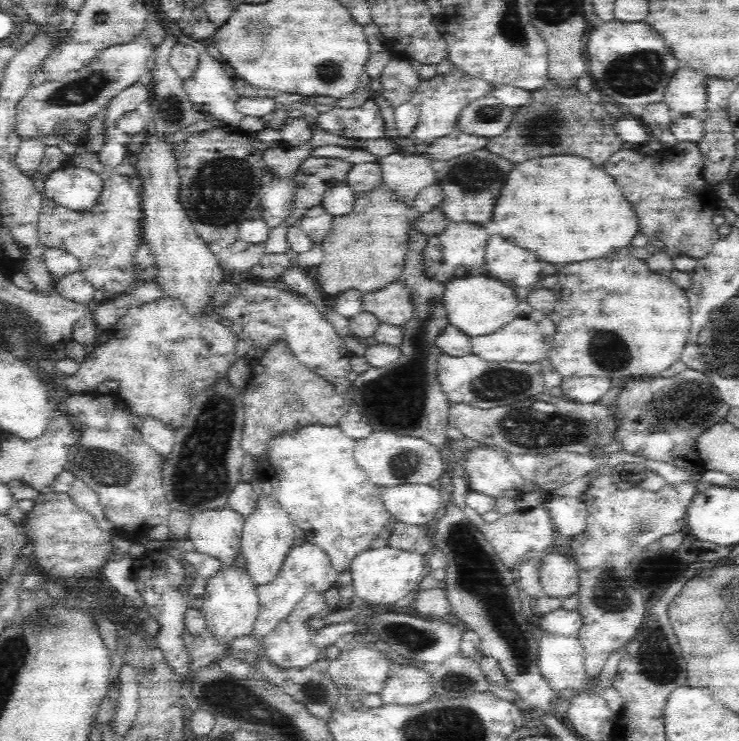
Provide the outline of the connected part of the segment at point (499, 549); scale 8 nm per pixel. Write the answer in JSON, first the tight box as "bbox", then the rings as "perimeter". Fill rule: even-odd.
{"bbox":[463,501,555,569],"perimeter":[[[548,501],[534,506],[534,508],[526,508],[526,510],[515,510],[512,513],[502,515],[498,520],[492,523],[484,521],[474,510],[463,508],[464,515],[472,524],[475,524],[480,532],[484,533],[486,540],[494,547],[496,554],[500,560],[510,569],[521,562],[521,558],[525,555],[535,554],[540,556],[546,552],[553,543],[555,528],[552,524],[550,512],[547,510]]]}

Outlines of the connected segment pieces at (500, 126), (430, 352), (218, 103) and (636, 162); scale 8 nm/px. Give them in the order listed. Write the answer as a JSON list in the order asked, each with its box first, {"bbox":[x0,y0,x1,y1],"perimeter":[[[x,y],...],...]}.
[{"bbox":[457,95,514,138],"perimeter":[[[492,95],[474,100],[458,119],[457,131],[467,135],[494,138],[506,132],[514,116],[514,107],[502,104]]]},{"bbox":[350,228,450,450],"perimeter":[[[414,228],[410,229],[409,235],[410,252],[400,278],[410,291],[414,314],[401,326],[403,340],[399,346],[399,359],[383,368],[370,368],[360,374],[352,384],[350,400],[354,400],[352,404],[358,406],[359,412],[373,431],[384,430],[406,437],[417,437],[440,450],[449,440],[445,430],[450,403],[437,378],[437,359],[443,352],[434,342],[449,325],[443,305],[445,286],[422,278],[419,253],[426,246],[426,236]]]},{"bbox":[178,34,243,127],"perimeter":[[[183,34],[178,37],[178,42],[194,47],[199,54],[198,66],[192,78],[183,82],[184,91],[186,91],[190,102],[204,105],[204,110],[208,113],[212,113],[216,119],[223,121],[228,126],[238,127],[243,115],[236,111],[234,100],[239,96],[235,91],[232,79],[226,74],[226,70],[224,70],[224,65],[210,56],[206,51],[206,46],[202,44],[202,41],[192,40],[190,37]]]},{"bbox":[603,141,719,258],"perimeter":[[[678,141],[662,160],[654,160],[654,154],[644,156],[630,148],[616,152],[603,165],[606,172],[618,180],[625,199],[631,202],[637,214],[638,230],[657,244],[664,242],[662,246],[673,258],[676,254],[702,258],[719,238],[718,226],[712,223],[718,200],[702,180],[705,159],[698,142]]]}]

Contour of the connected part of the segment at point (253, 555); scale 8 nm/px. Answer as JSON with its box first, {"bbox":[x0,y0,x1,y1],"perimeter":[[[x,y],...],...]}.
{"bbox":[239,495,295,587],"perimeter":[[[264,495],[259,500],[258,510],[244,521],[239,548],[246,559],[246,569],[253,577],[254,584],[264,587],[265,584],[273,583],[281,574],[285,558],[294,548],[292,542],[295,539],[295,528],[273,497]]]}

